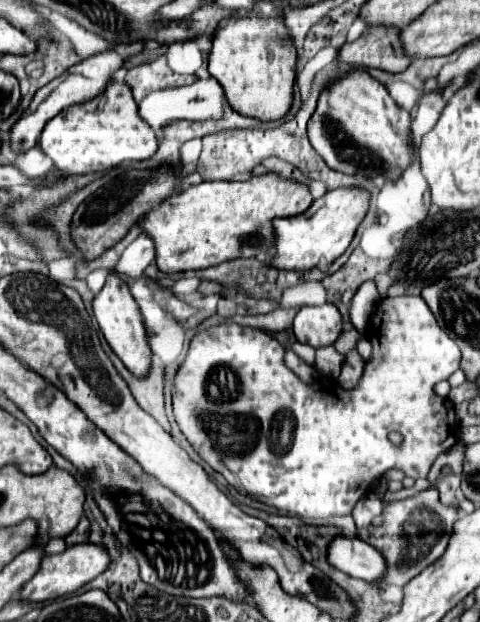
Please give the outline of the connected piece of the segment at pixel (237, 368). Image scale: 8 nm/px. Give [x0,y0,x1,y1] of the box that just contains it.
[172,295,460,521]

